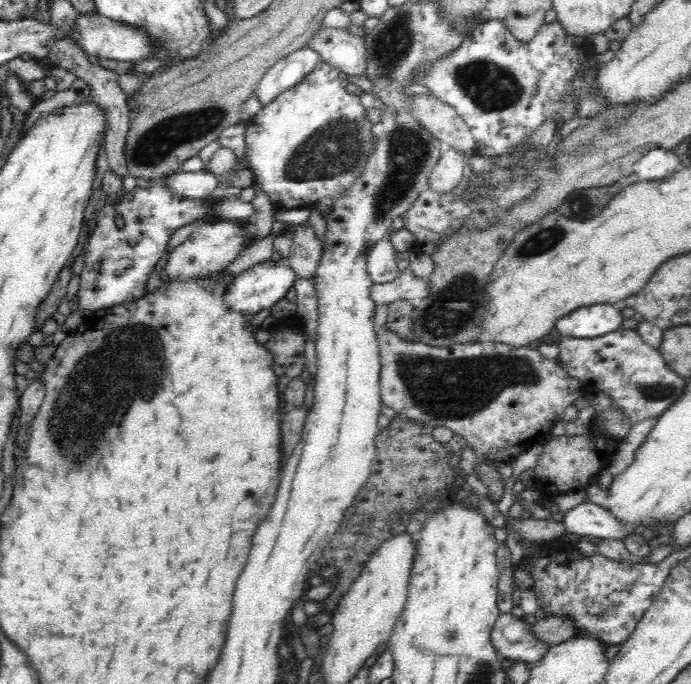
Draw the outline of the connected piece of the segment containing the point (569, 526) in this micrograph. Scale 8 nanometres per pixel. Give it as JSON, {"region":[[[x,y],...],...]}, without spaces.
{"region":[[[592,502],[578,504],[561,513],[560,523],[564,525],[566,534],[616,540],[623,540],[629,535],[628,529],[618,519]]]}

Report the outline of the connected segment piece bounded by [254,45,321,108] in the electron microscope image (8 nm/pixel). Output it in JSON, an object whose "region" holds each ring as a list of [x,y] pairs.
{"region":[[[306,45],[276,62],[264,73],[254,92],[261,108],[308,76],[320,59],[319,53]]]}

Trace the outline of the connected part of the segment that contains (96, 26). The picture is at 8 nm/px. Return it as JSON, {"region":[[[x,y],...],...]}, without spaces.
{"region":[[[100,14],[92,15],[92,18],[78,15],[78,24],[76,24],[76,30],[72,32],[71,38],[88,55],[107,58],[108,60],[118,60],[118,62],[131,62],[140,60],[140,58],[146,60],[152,52],[152,45],[150,45],[152,41],[145,32],[113,22]]]}

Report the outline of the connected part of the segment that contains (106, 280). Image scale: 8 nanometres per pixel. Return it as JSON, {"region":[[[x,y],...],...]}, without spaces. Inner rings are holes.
{"region":[[[166,177],[158,178],[158,184],[152,183],[147,189],[136,187],[132,192],[124,193],[116,206],[106,204],[98,212],[96,229],[87,236],[83,250],[86,265],[80,274],[81,283],[77,291],[82,310],[97,311],[141,299],[148,274],[160,260],[176,228],[208,216],[244,222],[254,214],[252,203],[242,199],[234,202],[224,199],[217,203],[206,203],[204,199],[184,199],[166,189],[163,184]],[[117,214],[124,218],[125,226],[122,229],[116,227]]]}

